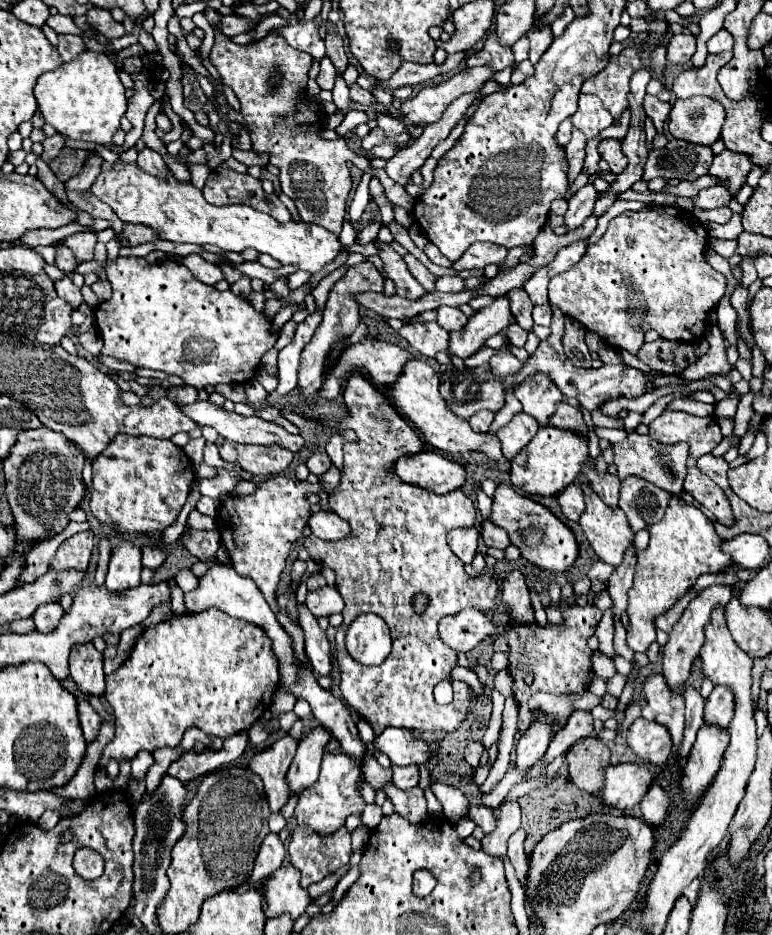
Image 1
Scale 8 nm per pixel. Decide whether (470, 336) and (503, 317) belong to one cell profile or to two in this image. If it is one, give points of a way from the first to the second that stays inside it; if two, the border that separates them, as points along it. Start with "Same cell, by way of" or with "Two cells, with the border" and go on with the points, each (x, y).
Same cell, by way of (478, 325)

